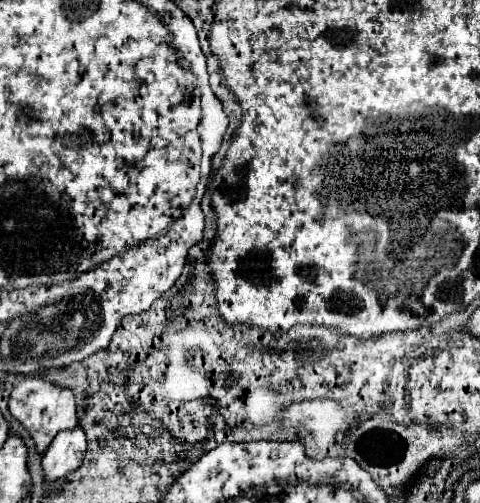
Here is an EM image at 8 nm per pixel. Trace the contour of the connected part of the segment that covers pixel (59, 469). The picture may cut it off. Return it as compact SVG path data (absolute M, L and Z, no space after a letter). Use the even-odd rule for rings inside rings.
M81 425L61 431L49 445L47 453L43 455L43 471L45 481L51 485L55 479L65 477L67 473L75 471L87 451L87 435Z

